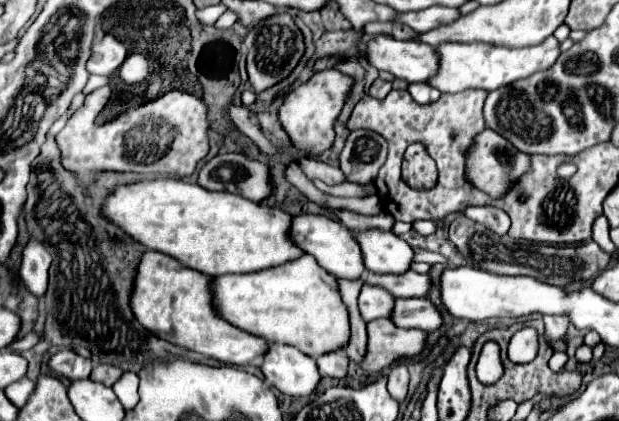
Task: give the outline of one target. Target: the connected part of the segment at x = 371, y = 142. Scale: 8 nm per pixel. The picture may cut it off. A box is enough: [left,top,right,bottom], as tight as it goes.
[341,130,387,184]

